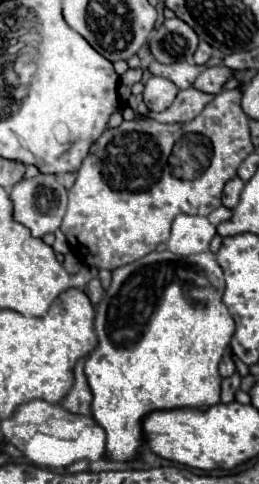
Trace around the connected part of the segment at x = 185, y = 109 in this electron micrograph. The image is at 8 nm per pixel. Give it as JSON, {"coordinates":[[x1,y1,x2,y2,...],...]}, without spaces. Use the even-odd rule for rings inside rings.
{"coordinates":[[194,86,186,88,186,90,180,90,176,100,172,102,170,108,166,108,164,112,150,112,148,116,158,120,158,122,188,122,192,118,196,118,200,114,200,110,212,100,214,96,212,94,206,94,202,90,196,90]]}

